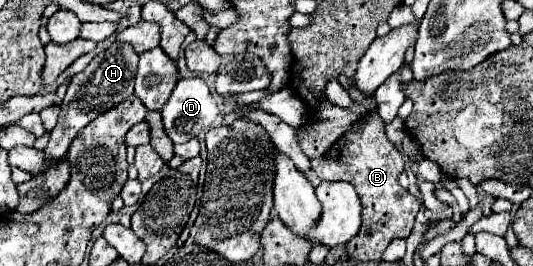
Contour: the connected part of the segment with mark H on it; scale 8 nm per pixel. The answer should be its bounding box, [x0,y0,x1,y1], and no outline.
[44,41,138,161]

